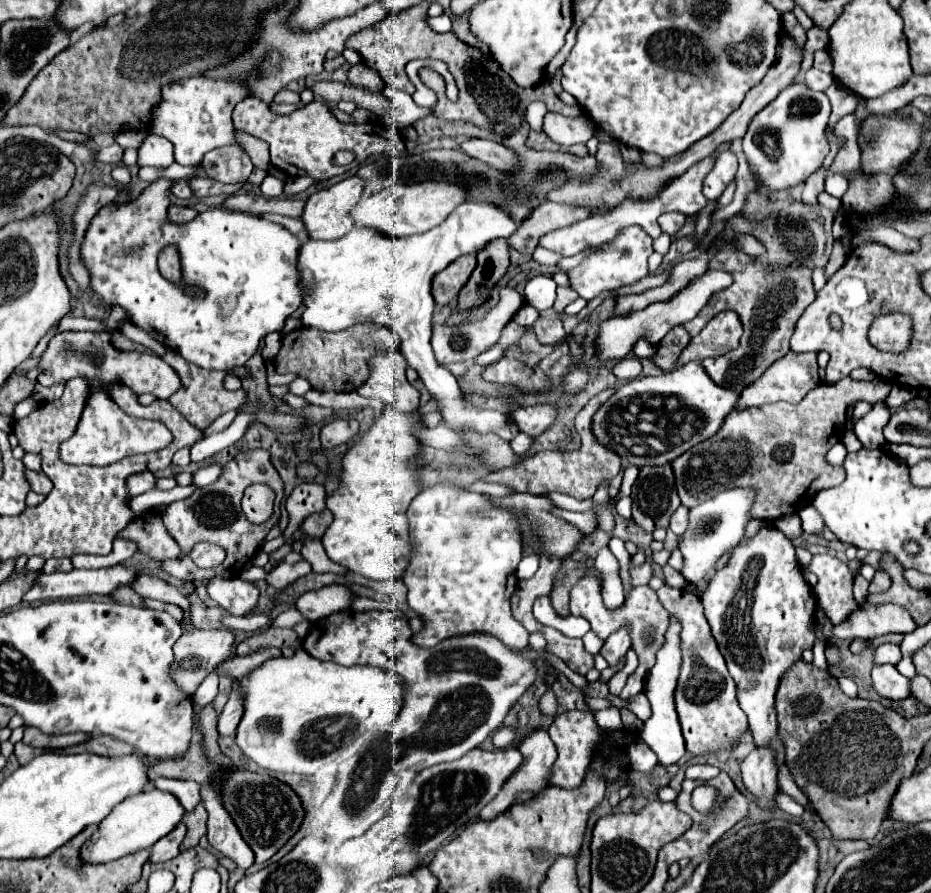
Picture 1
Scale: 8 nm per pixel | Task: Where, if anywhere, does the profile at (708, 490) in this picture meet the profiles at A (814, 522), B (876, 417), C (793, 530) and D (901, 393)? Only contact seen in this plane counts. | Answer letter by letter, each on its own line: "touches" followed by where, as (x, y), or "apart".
A: touches (803, 508)
B: touches (877, 401)
C: touches (786, 515)
D: touches (889, 391)

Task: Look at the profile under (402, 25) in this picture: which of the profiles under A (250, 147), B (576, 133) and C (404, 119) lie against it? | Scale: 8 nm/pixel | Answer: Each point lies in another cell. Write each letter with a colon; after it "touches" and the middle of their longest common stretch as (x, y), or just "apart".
A: apart
B: touches (564, 114)
C: touches (399, 89)

